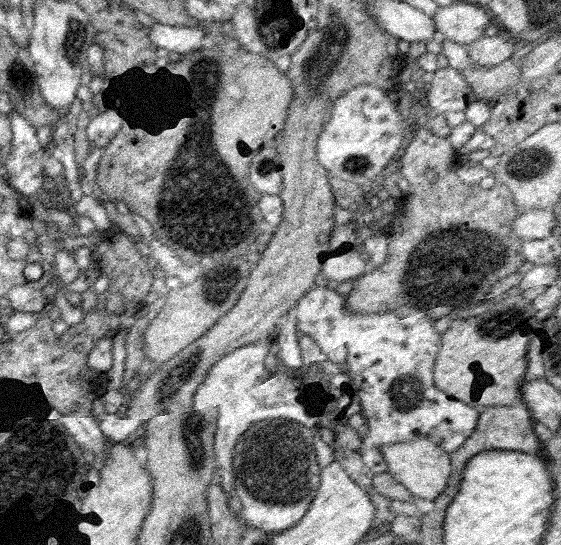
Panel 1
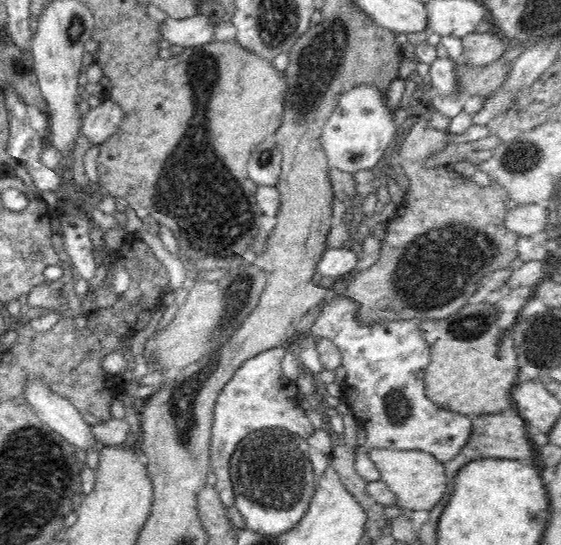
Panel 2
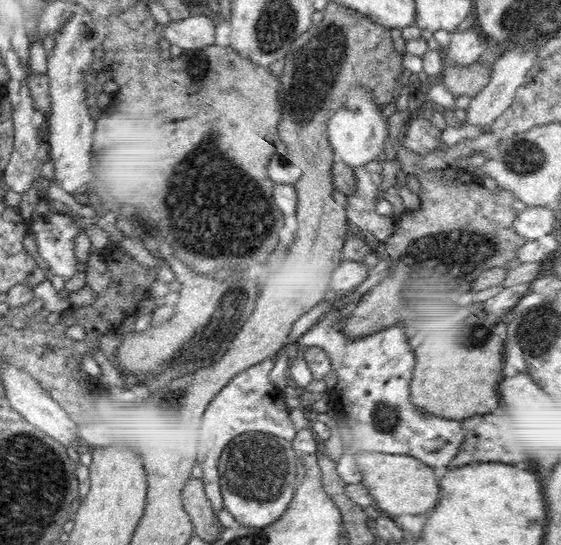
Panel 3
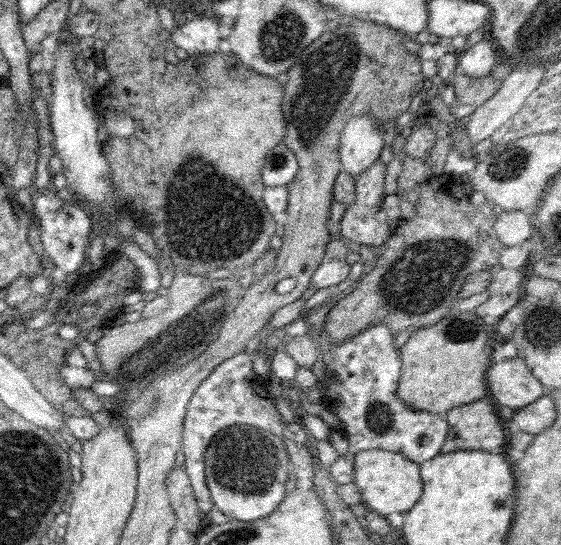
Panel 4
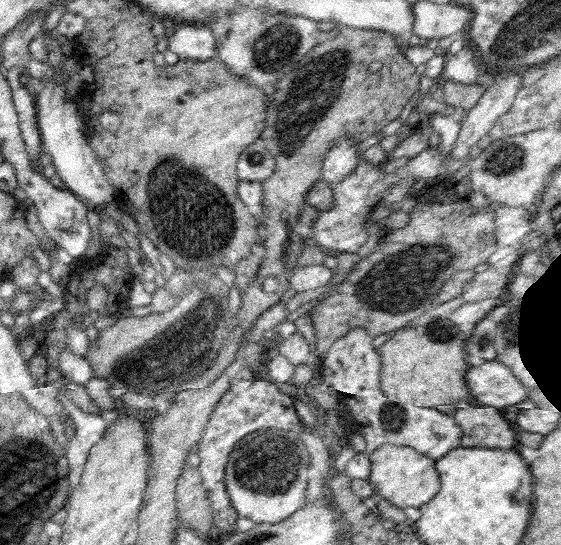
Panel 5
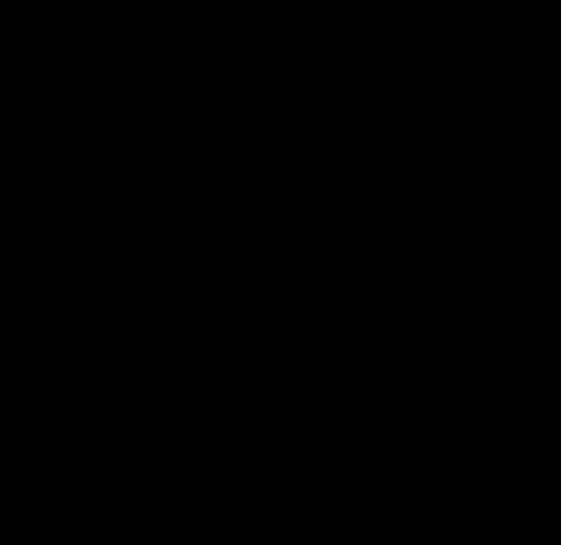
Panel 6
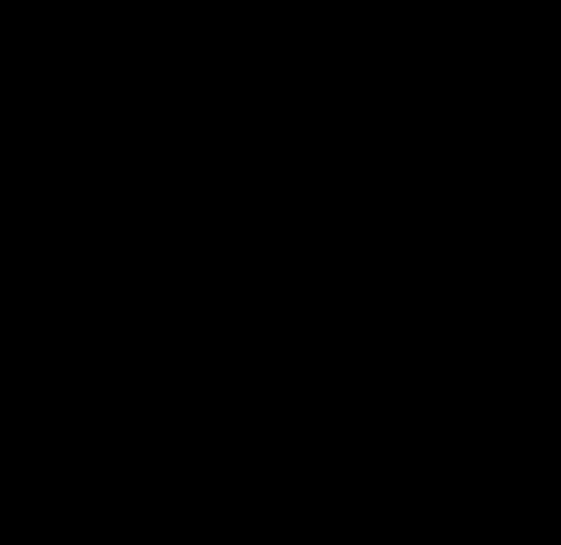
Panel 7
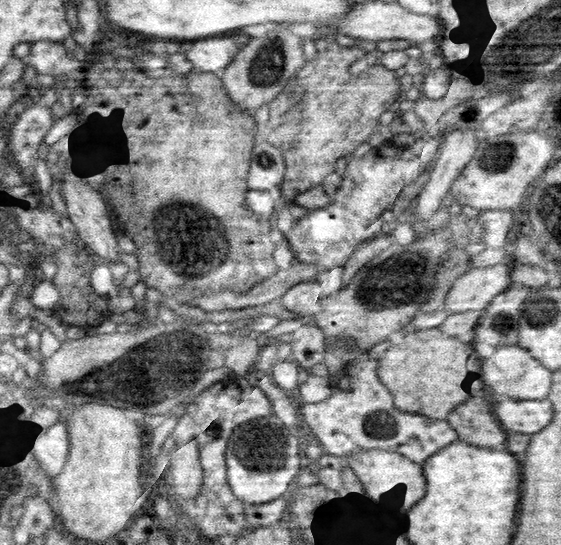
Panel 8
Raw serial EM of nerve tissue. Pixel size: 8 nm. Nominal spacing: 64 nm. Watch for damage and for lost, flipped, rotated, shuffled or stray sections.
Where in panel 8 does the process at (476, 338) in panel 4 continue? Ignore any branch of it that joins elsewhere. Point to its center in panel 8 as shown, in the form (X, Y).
(427, 373)

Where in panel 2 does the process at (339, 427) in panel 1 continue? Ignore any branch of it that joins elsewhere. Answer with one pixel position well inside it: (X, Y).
(341, 458)

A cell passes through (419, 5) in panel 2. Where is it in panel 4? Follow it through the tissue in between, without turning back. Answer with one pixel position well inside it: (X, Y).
(392, 4)

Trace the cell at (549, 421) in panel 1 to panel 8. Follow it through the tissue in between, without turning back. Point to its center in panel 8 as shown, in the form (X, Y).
(511, 371)

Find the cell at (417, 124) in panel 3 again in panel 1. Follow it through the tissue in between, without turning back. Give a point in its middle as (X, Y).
(449, 244)

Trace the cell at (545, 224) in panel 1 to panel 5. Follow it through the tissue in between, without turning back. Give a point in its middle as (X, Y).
(514, 225)

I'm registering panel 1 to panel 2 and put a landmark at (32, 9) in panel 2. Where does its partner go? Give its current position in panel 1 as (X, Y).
(30, 16)

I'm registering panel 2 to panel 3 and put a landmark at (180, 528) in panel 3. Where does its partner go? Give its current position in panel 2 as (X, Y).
(189, 531)

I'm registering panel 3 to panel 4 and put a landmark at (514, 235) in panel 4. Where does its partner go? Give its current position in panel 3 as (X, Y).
(528, 232)

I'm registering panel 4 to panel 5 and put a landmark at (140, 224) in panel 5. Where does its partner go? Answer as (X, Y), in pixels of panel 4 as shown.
(150, 236)

